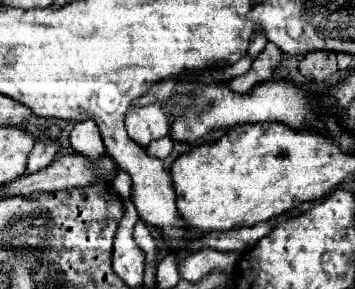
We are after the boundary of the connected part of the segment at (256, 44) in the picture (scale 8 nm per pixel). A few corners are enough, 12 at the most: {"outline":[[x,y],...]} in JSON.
{"outline":[[262,33],[252,37],[248,55],[258,57],[266,47],[266,37]]}

